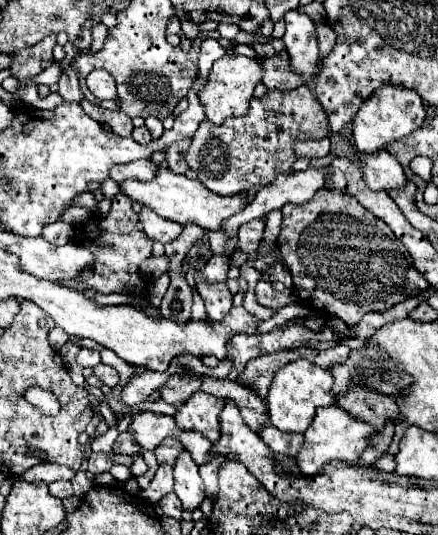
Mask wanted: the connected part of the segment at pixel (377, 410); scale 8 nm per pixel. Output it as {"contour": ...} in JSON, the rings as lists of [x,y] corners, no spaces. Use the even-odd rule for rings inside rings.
{"contour":[[[352,385],[350,391],[342,395],[338,401],[342,409],[352,413],[356,419],[374,425],[378,431],[384,429],[384,423],[388,419],[396,423],[396,403],[390,397],[378,395],[376,391],[370,391],[366,387]]]}

